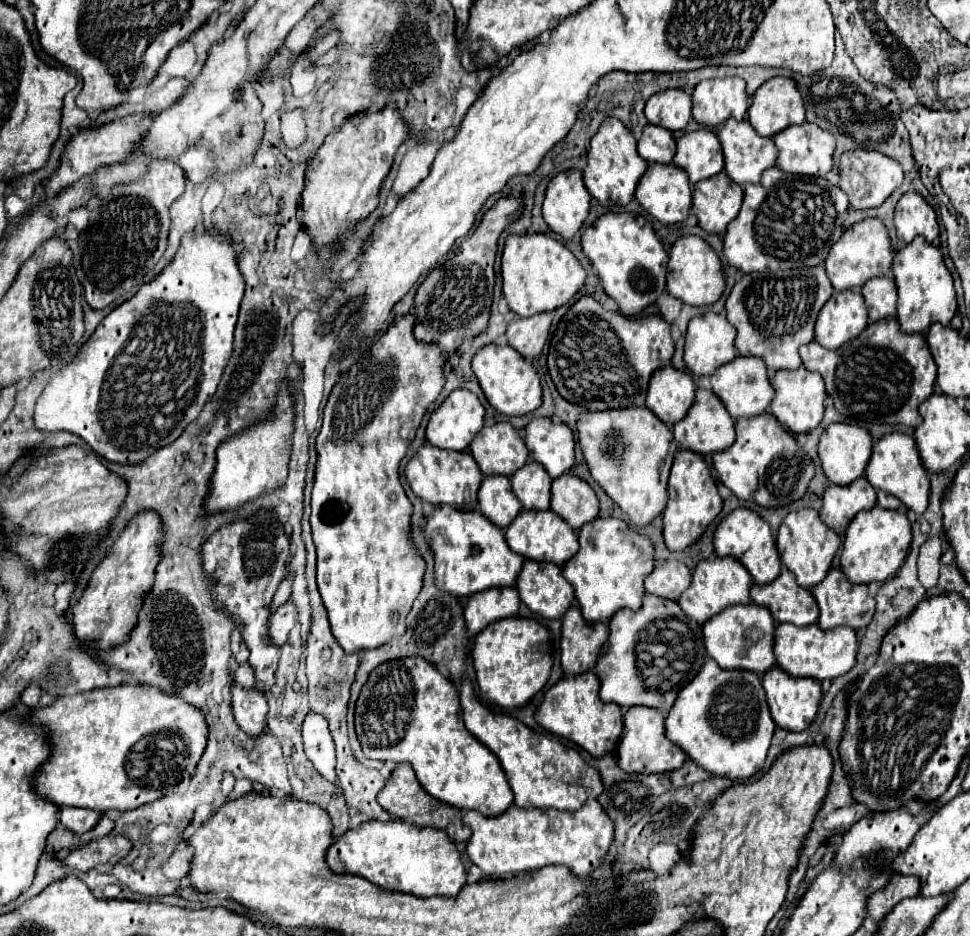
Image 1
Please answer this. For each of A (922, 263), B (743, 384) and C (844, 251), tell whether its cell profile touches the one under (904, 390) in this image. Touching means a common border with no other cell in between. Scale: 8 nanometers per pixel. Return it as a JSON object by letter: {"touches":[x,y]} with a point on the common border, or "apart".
{"A":{"touches":[907,332]},"B":"apart","C":"apart"}

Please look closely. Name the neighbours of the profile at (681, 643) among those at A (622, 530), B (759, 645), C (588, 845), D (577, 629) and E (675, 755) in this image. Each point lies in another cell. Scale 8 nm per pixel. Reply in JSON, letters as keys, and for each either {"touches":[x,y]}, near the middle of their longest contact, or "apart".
{"A":{"touches":[628,608]},"B":{"touches":[704,641]},"C":"apart","D":{"touches":[603,647]},"E":{"touches":[647,706]}}

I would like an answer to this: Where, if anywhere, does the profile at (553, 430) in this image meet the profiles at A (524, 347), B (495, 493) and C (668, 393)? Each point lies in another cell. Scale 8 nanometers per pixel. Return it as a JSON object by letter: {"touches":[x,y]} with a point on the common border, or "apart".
{"A":"apart","B":"apart","C":"apart"}

